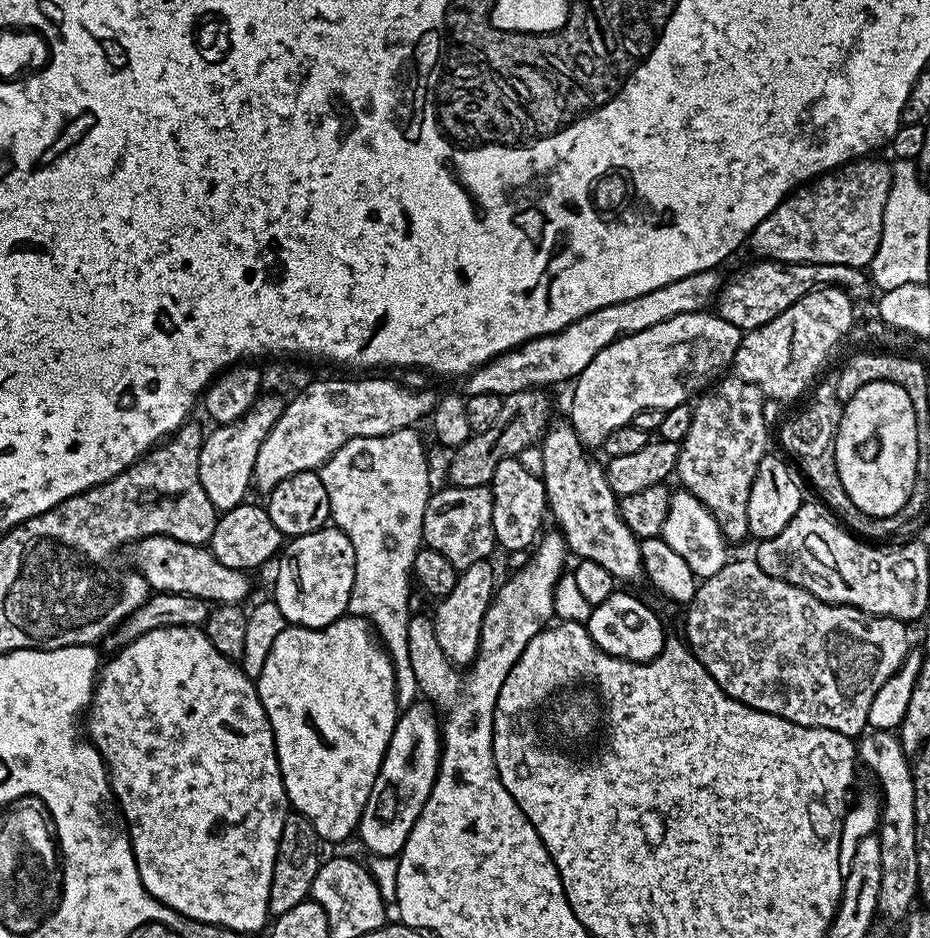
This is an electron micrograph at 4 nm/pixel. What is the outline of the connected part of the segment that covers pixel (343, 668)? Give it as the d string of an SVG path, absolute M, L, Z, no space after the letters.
M345 614L325 628L301 628L288 626L278 638L274 638L274 646L262 666L258 679L255 681L262 706L268 715L268 724L272 727L276 743L276 757L280 763L280 773L284 779L284 789L288 795L289 805L300 812L314 826L321 841L344 840L355 833L360 826L360 815L370 798L370 790L374 786L374 778L382 766L382 758L386 754L386 746L390 742L390 734L394 734L398 705L396 702L396 675L392 669L392 660L378 643L377 637L366 627L365 621L359 616Z

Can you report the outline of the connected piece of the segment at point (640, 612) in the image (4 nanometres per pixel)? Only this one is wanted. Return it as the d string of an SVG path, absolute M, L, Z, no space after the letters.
M623 590L613 592L606 602L595 605L586 627L588 636L594 638L596 645L620 662L633 660L645 664L666 648L663 622L638 597Z

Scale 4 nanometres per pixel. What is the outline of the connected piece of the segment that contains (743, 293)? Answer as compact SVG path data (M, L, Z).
M780 260L755 261L749 268L736 272L720 285L714 301L714 311L730 326L738 326L741 333L766 326L771 319L778 317L784 310L794 306L804 295L818 288L843 288L853 298L864 296L870 289L870 280L861 269L851 268L845 264L783 264Z

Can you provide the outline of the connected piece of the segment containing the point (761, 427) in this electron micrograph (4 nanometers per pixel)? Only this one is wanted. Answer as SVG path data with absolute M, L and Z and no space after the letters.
M717 379L695 401L690 430L679 443L675 475L684 483L681 484L683 491L694 494L694 498L714 514L714 522L718 522L724 539L735 542L749 539L746 502L750 502L750 486L758 462L769 455L770 448L768 420L764 417L766 397L746 381L724 379Z

